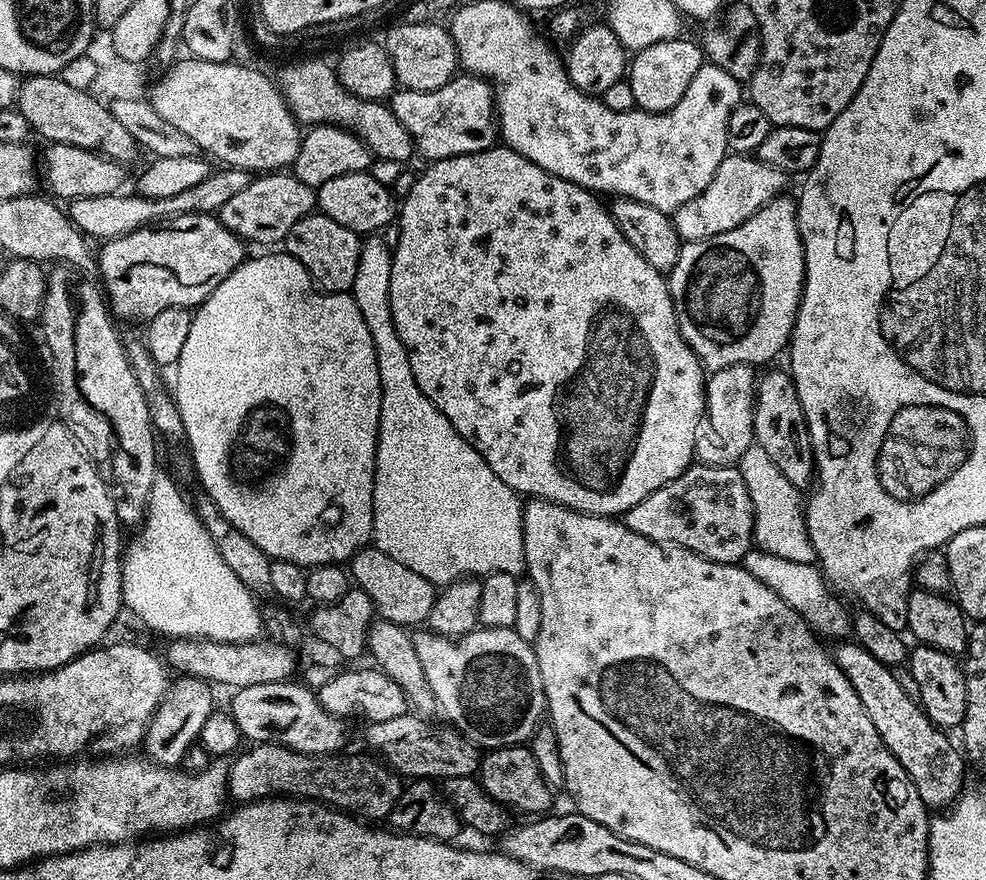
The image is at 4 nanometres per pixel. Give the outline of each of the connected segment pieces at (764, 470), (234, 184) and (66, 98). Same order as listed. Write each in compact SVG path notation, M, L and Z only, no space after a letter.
M757 446L750 447L746 454L738 462L740 474L746 484L746 490L752 503L752 535L757 549L766 554L772 554L774 558L786 558L786 562L802 562L811 564L816 560L816 552L812 549L812 543L808 537L808 527L804 525L804 508L802 507L802 496L794 485L783 477L778 467L770 462L770 457Z
M224 168L220 171L222 172L211 173L198 186L191 187L190 190L183 191L182 194L176 194L172 198L146 199L139 194L133 194L133 196L117 194L115 196L103 196L102 198L74 200L71 201L68 208L69 219L85 237L96 238L100 240L99 242L107 242L173 216L181 216L186 213L211 215L217 213L222 205L226 204L226 201L244 190L252 179L251 173L240 169Z
M56 74L30 76L19 87L18 111L23 114L35 133L37 131L45 136L45 141L99 152L101 156L109 156L117 164L131 166L142 156L140 145L134 142L134 138L130 138L130 133L118 123L118 118L114 118L111 107L95 100L92 95L91 91L74 90L70 82Z

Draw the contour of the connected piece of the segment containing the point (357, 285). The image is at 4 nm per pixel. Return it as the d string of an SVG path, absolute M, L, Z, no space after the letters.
M365 239L360 245L358 274L354 274L350 289L354 302L358 302L358 310L362 310L362 318L366 318L366 330L372 335L380 375L380 431L376 433L376 485L372 495L375 547L437 586L447 586L461 578L485 578L494 572L516 576L525 571L521 497L486 466L482 454L478 454L478 450L450 426L430 398L418 390L406 346L402 346L402 338L398 338L390 310L391 265L392 248L383 239Z

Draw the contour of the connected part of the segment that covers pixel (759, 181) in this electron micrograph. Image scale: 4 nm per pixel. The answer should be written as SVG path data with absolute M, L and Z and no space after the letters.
M725 155L710 186L706 186L706 190L702 190L698 198L692 198L690 202L686 202L686 206L675 212L672 225L678 230L681 241L713 240L718 234L734 230L742 221L750 219L762 206L781 195L785 191L784 180L785 173L761 163L751 155Z

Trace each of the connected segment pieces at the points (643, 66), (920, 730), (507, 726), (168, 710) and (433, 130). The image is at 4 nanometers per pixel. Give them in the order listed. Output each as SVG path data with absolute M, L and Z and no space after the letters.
M687 38L667 40L631 57L626 79L630 90L634 90L634 102L642 112L668 112L680 101L682 94L694 82L694 74L706 63L703 47Z
M840 642L835 647L836 665L843 670L850 686L858 694L870 722L874 722L874 730L878 730L888 752L904 767L910 782L914 782L914 790L918 790L918 798L922 798L924 807L944 810L955 804L966 784L966 760L961 749L957 745L956 749L948 741L949 733L929 722L913 693L909 689L908 693L896 681L896 676L892 673L895 671L889 665L878 662L878 658L874 658L874 654L867 652L861 644Z
M477 627L475 631L459 639L447 639L428 630L412 636L414 650L422 664L430 689L433 690L439 711L465 741L477 744L483 750L514 748L531 741L536 729L541 727L546 716L546 701L542 686L542 670L538 670L536 649L524 641L511 628Z
M181 675L180 680L171 685L164 701L156 707L148 732L144 736L143 751L148 751L148 756L156 764L164 768L172 768L184 760L184 755L199 741L207 720L214 716L212 711L213 685L206 680L199 680L193 676Z
M460 74L446 86L429 92L400 88L392 94L390 107L394 118L406 126L415 151L419 155L421 152L425 161L445 160L497 147L498 117L494 88L481 77Z

